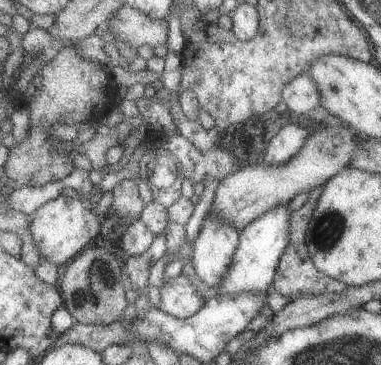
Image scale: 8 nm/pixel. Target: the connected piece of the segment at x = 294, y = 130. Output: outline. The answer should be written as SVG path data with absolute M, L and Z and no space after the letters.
M298 124L286 125L279 131L267 147L265 163L268 166L282 166L286 162L292 162L296 154L300 154L308 142L308 130L298 126Z

